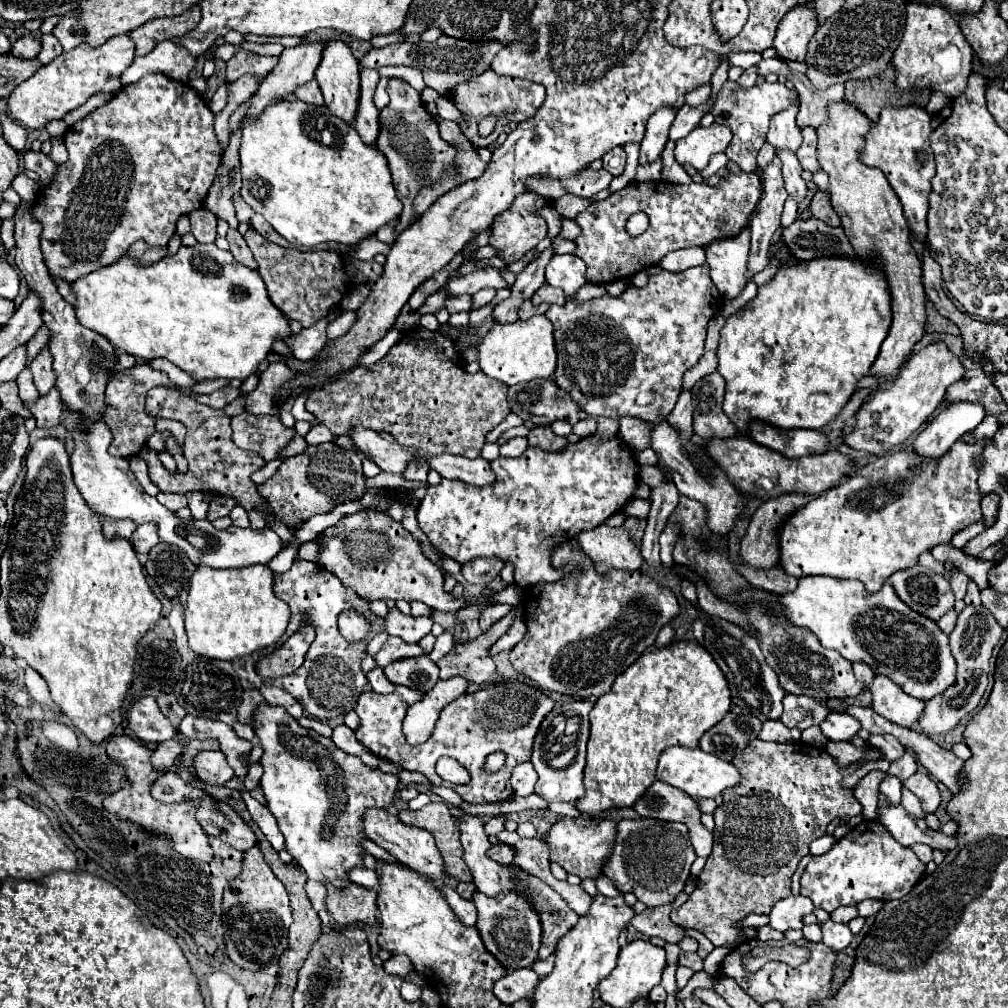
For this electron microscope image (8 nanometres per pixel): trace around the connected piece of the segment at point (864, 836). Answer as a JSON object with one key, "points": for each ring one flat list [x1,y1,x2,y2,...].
{"points":[[864,821,838,839,828,853,812,857,804,869,800,891,804,897,812,899,816,907,832,913,840,905,856,905,864,899,900,899,912,891,924,873,926,865,912,853,912,849,896,843,882,823]]}

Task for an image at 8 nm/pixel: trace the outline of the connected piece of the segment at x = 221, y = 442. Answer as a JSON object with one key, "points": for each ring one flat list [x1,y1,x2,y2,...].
{"points":[[154,387,148,391,146,397,146,411,152,413,152,417,166,417,182,421,188,427,186,441,184,441,184,457,188,461,186,473,170,473,156,457,156,451,142,447,138,457,142,457,148,463,148,473,152,483,162,493,182,493,188,491,200,491,200,493,216,493,220,497,232,497,236,505,244,507,246,511,260,511,266,521,276,521,278,517,272,513,272,507,260,493,256,491,254,481,250,479,252,473,262,469,266,461,252,451,240,449,232,441,232,429,230,429,230,417,222,409,212,409,208,405,198,403,196,399,180,393,176,387]]}

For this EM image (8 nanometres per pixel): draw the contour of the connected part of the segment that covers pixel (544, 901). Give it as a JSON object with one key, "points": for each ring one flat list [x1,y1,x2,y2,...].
{"points":[[472,815,462,817,460,841,462,841,462,847,464,847,464,861,468,863,468,867,472,871,472,877,474,877,478,891,486,893,488,897,496,897,500,893,516,893,520,897,526,897,530,901,530,905,536,909,536,913,540,917,540,925,542,925,542,947,540,947,538,955,540,955,542,961,548,959,554,953,558,941,578,923,580,915,574,913,568,907,568,903,552,887,548,887,540,877,530,875,528,871,520,869,518,865,502,865,502,863,496,863,494,859,490,859,488,849,492,845,490,845,488,835,484,833,484,823,478,817,472,817]]}

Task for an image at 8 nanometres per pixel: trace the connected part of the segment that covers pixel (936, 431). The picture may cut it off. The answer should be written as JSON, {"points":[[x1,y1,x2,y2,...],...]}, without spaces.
{"points":[[952,403,916,437,914,453,924,459,940,459,966,431,982,421,982,405]]}

